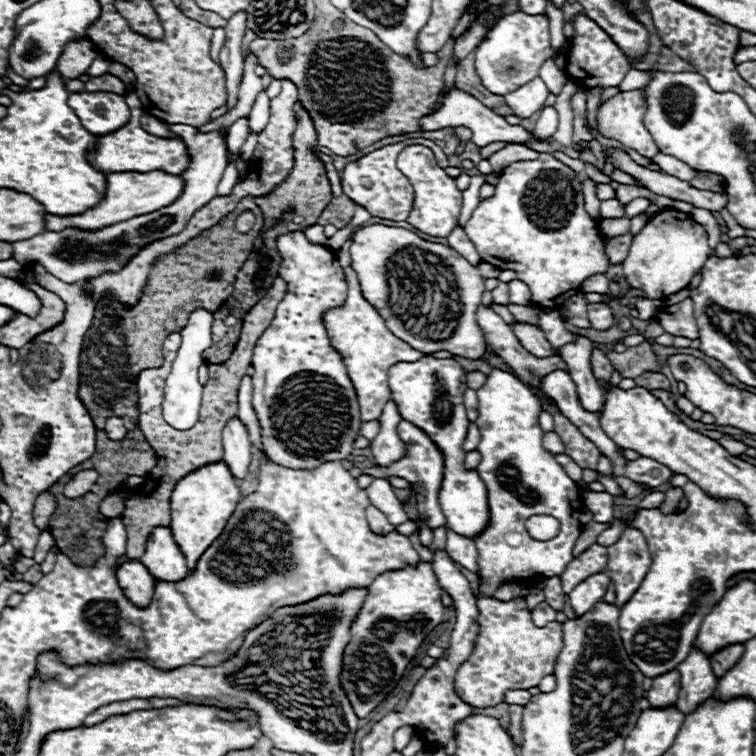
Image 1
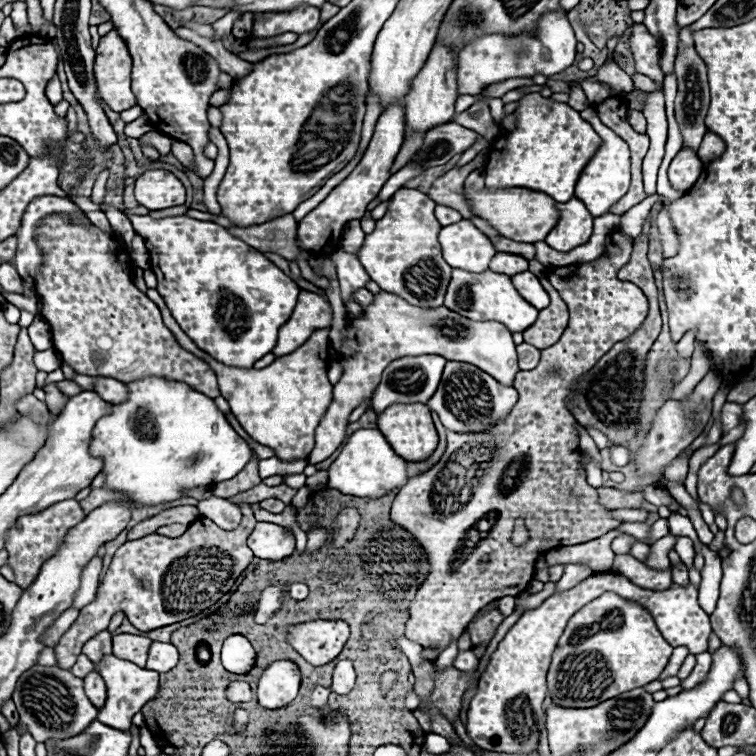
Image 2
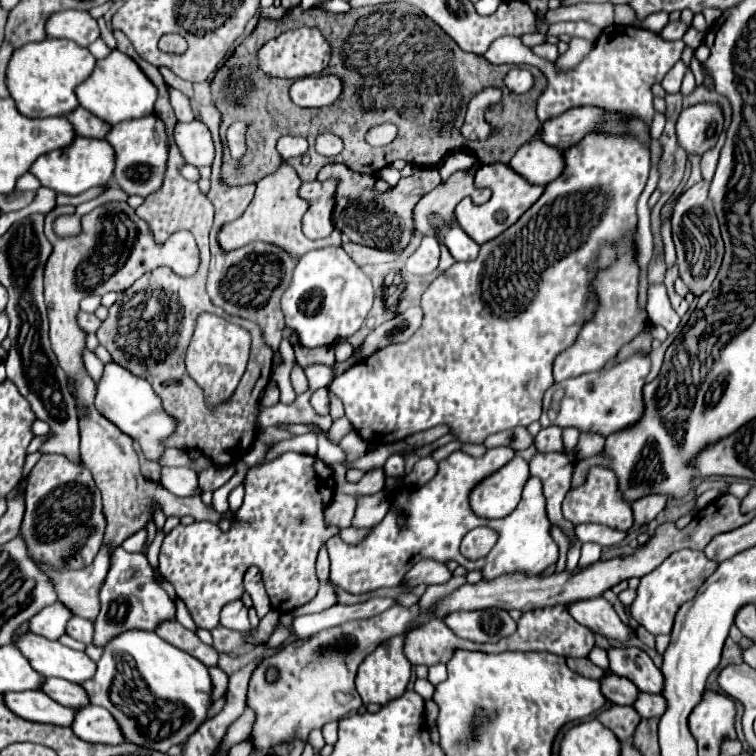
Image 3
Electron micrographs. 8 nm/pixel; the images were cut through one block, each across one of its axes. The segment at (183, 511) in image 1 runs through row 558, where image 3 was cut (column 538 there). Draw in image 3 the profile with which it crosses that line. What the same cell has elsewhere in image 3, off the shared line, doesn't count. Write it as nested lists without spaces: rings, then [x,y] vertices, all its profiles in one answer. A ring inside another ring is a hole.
[[[488,164],[488,166],[480,166],[476,172],[476,180],[474,180],[476,188],[490,188],[492,190],[492,198],[482,204],[476,206],[472,202],[472,198],[464,198],[454,214],[456,214],[456,224],[476,242],[476,244],[484,244],[496,236],[500,236],[506,228],[510,228],[544,192],[544,186],[534,186],[530,182],[526,182],[522,176],[518,176],[512,168],[508,168],[506,164]]]

